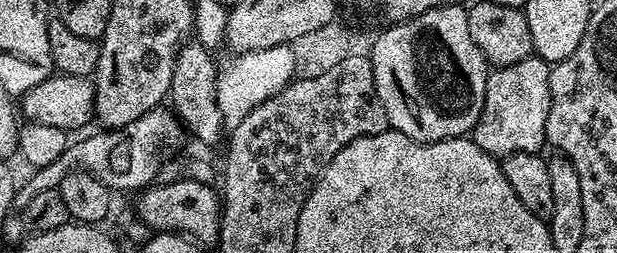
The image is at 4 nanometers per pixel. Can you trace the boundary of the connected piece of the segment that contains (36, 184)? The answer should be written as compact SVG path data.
M155 107L141 113L134 121L128 121L119 130L98 131L98 134L86 137L76 143L71 142L61 153L60 158L48 167L35 170L29 181L18 191L21 202L26 202L40 191L55 189L70 172L88 172L112 191L134 189L140 191L155 180L160 169L157 149L161 145L170 145L184 129L177 116L169 108Z

